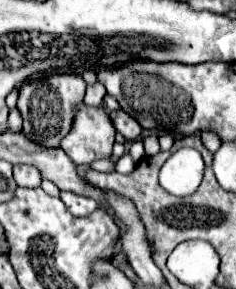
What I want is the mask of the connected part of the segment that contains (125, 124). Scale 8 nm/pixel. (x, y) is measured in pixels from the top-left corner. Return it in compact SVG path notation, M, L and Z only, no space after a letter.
M122 109L112 111L112 113L110 113L110 117L112 117L112 123L114 123L116 131L118 131L118 133L122 133L126 141L134 141L134 139L138 139L138 137L140 137L142 127L138 125L138 121L136 121L136 119L132 119L130 115L126 115L126 111L122 111Z

